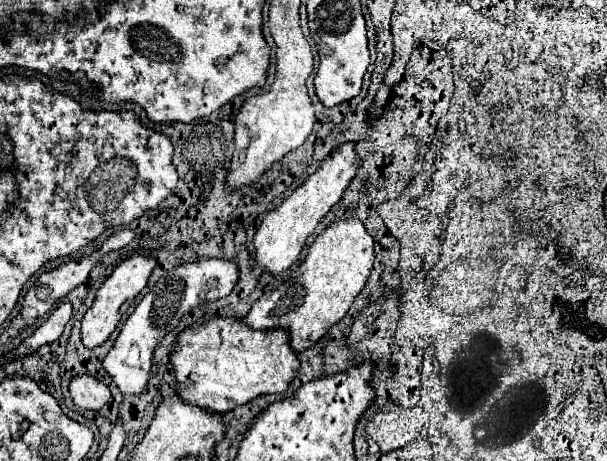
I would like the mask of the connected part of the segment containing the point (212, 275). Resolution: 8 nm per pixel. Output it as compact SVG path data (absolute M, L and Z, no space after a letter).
M201 258L195 262L179 264L165 276L161 276L155 286L141 298L133 314L125 320L113 348L103 360L103 368L109 372L113 382L119 386L123 394L141 394L149 380L153 350L167 330L175 330L179 318L191 308L219 300L231 294L239 280L237 260L221 260L221 258Z

